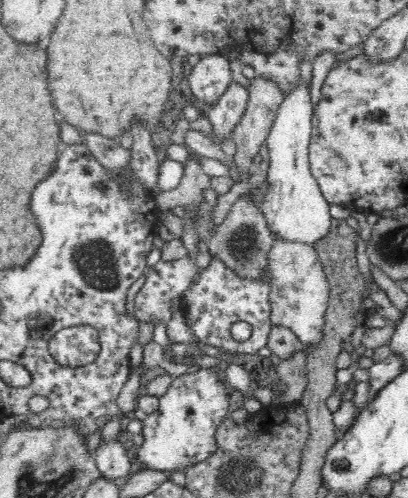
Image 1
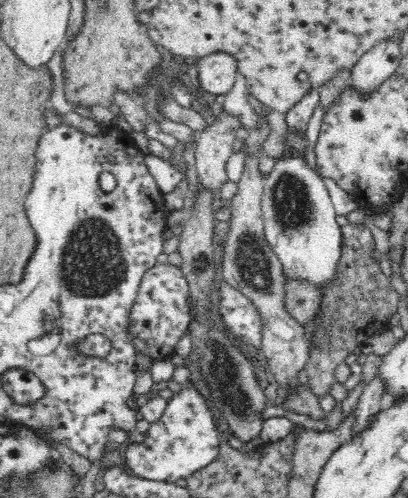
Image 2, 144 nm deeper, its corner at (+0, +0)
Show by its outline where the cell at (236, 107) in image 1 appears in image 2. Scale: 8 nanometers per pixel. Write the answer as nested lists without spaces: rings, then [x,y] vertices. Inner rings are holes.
[[[222,110],[218,116],[212,118],[208,130],[202,134],[198,132],[196,136],[196,170],[198,170],[198,180],[202,186],[214,188],[218,194],[218,188],[226,176],[226,160],[234,154],[232,144],[236,138],[244,134],[240,118],[232,116],[230,112]]]

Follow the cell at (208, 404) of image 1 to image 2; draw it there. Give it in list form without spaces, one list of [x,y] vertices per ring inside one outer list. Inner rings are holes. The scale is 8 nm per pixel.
[[[192,382],[180,384],[182,390],[174,394],[166,402],[166,410],[162,416],[148,426],[146,440],[142,444],[130,442],[126,450],[126,468],[136,478],[158,480],[158,482],[178,482],[180,478],[188,478],[196,470],[212,464],[220,454],[220,438],[214,414],[210,412],[204,396],[192,386]]]

